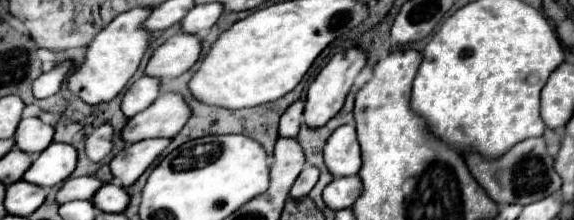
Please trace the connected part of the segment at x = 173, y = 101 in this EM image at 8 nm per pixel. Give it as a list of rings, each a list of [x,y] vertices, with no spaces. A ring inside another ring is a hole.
[[[161,94],[149,108],[129,118],[121,130],[121,138],[127,144],[135,144],[145,138],[173,138],[187,118],[189,108],[179,94]]]

